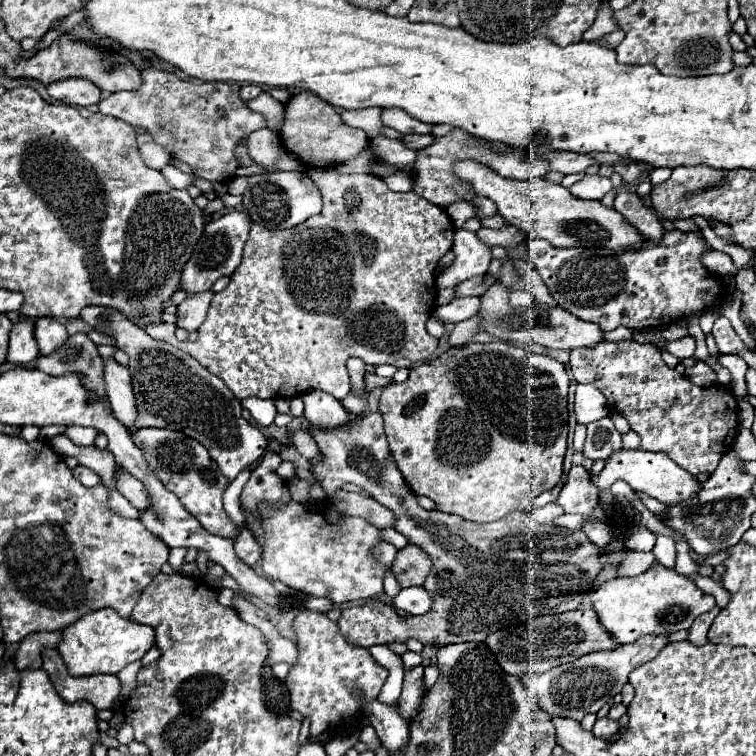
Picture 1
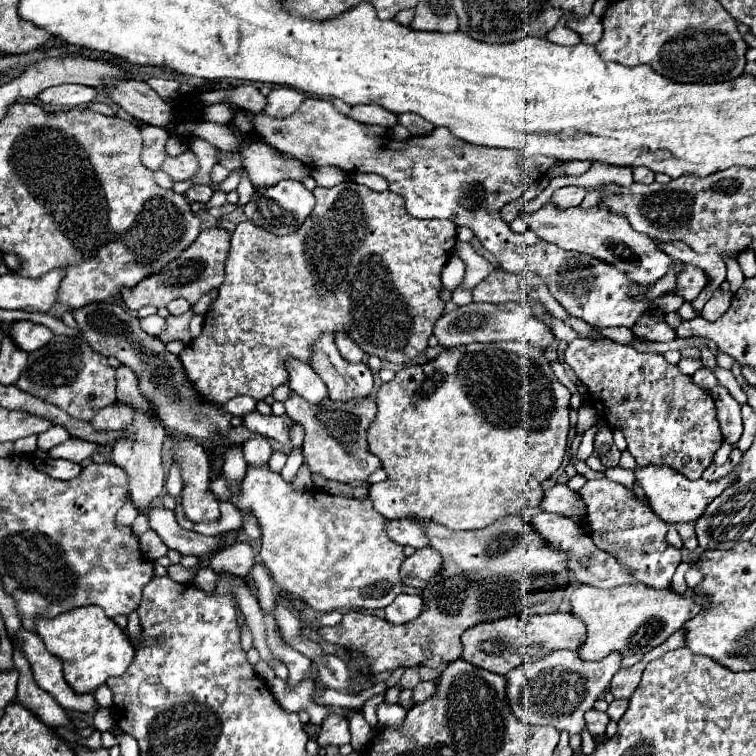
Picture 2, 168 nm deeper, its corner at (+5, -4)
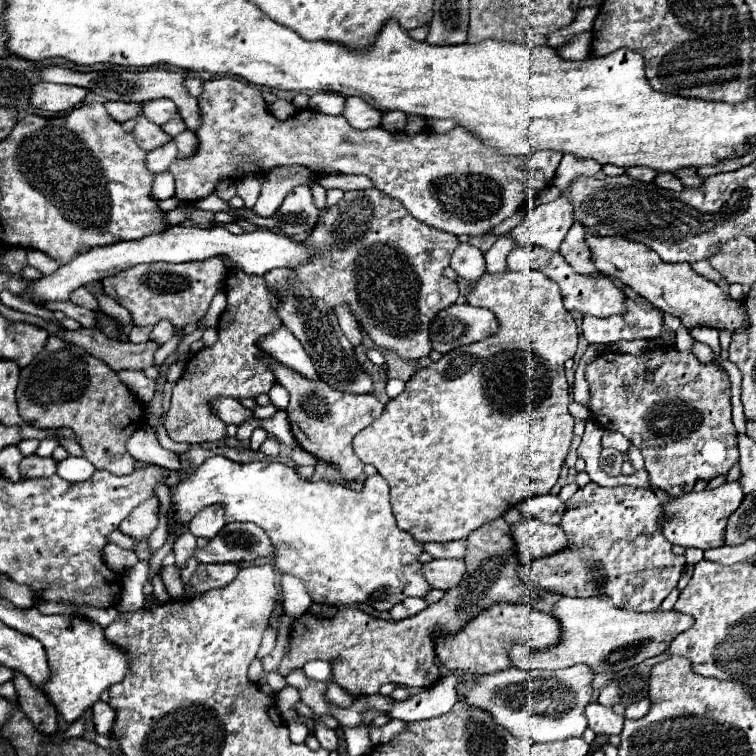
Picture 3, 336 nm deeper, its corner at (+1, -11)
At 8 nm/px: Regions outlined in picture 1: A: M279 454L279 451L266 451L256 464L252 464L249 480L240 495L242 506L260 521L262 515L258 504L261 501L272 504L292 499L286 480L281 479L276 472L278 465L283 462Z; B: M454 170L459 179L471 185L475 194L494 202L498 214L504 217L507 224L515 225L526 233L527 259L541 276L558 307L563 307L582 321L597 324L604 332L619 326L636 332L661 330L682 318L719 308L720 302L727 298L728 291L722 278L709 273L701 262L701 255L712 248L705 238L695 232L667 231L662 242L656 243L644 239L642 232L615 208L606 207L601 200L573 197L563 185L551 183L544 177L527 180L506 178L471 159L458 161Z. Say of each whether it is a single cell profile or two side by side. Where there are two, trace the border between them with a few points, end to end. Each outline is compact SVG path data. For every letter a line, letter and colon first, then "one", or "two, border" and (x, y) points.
A: one
B: two, border (526, 238), (538, 237), (560, 247), (580, 245), (612, 250), (637, 249), (645, 239)

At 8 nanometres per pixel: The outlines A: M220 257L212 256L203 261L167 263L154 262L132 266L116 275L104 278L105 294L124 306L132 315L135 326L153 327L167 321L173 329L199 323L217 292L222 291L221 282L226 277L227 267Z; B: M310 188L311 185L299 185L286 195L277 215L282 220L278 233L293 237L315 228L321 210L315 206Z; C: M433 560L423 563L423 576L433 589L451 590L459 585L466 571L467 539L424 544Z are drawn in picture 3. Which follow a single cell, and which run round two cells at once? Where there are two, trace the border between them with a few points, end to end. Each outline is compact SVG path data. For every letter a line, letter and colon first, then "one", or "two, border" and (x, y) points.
A: one
B: one
C: two, border (433, 559), (448, 558), (463, 559)

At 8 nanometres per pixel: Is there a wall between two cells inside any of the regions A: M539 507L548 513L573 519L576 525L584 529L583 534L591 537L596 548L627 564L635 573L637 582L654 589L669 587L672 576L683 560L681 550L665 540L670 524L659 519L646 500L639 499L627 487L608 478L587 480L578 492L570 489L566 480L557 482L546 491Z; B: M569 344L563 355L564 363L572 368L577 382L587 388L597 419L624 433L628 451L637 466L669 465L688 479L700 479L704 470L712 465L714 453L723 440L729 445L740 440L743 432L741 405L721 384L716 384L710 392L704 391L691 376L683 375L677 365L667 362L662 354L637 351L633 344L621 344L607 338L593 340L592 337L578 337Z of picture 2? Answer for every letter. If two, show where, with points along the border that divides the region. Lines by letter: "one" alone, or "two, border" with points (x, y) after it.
A: two, border (578, 492), (585, 505), (586, 527), (584, 529), (589, 535)
B: two, border (710, 392), (714, 399), (716, 417), (723, 439)

